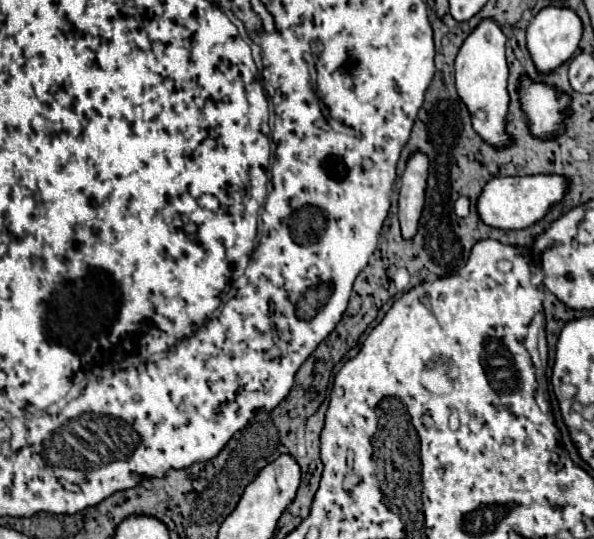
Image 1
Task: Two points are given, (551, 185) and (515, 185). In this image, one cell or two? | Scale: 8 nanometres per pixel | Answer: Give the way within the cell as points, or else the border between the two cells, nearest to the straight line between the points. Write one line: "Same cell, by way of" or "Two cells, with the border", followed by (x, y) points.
Same cell, by way of (533, 182)

